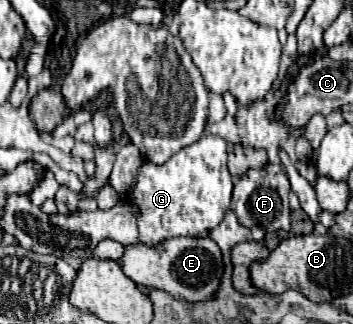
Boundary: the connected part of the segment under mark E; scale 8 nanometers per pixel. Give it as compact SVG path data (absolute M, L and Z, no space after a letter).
M210 237L168 239L162 247L142 247L142 243L128 245L122 255L122 271L138 287L162 289L178 301L200 303L214 299L222 281L224 261L220 247Z

